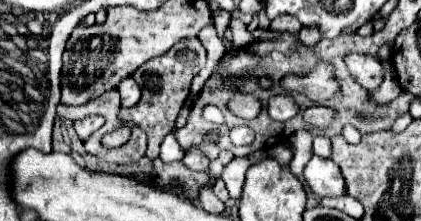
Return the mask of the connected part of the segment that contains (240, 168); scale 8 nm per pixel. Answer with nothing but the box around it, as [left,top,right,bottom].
[222,158,250,198]

